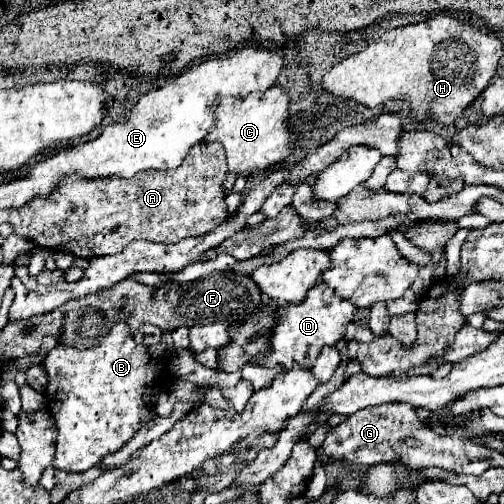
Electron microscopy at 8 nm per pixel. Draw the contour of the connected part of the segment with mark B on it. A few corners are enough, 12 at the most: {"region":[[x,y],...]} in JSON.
{"region":[[117,321],[43,361],[53,467],[83,473],[157,417],[169,359]]}

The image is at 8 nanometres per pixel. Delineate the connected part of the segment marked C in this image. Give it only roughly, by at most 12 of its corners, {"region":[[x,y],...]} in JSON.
{"region":[[281,87],[223,97],[205,143],[253,175],[293,149]]}

